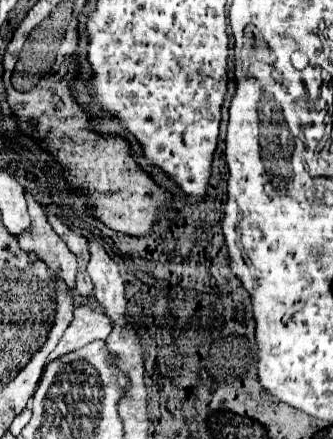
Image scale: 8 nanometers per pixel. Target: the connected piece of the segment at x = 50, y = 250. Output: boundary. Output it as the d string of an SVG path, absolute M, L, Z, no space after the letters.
M26 189L26 201L28 201L28 211L32 219L32 231L24 231L24 235L18 235L20 247L24 251L34 251L54 275L60 273L64 281L70 287L74 287L74 277L78 271L76 255L72 255L66 243L56 235L56 231L52 229L52 225L44 215L42 205L38 205L32 191L28 189Z

